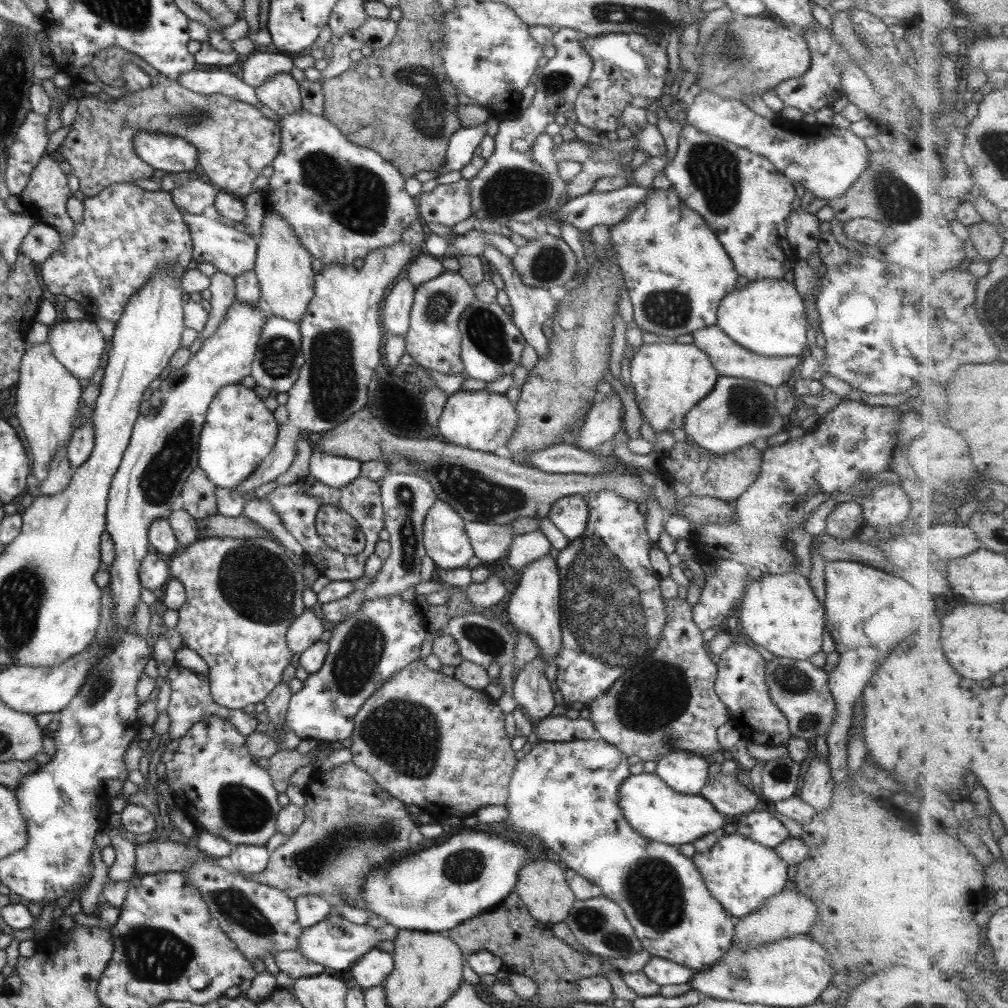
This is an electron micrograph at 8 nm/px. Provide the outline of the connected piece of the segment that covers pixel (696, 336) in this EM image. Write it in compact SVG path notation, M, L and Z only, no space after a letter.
M715 325L693 330L691 336L693 345L707 355L711 364L713 364L713 368L715 368L717 376L733 376L777 388L787 383L791 373L800 367L801 357L759 356L733 342Z

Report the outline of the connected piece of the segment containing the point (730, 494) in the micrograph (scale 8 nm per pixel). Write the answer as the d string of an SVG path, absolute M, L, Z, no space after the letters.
M684 441L675 443L666 455L671 462L663 462L663 468L667 468L667 472L669 470L675 472L675 475L663 476L670 485L672 482L681 482L687 486L687 490L693 496L710 496L723 502L737 500L738 496L753 484L760 471L761 452L752 444L743 445L731 452L717 454Z

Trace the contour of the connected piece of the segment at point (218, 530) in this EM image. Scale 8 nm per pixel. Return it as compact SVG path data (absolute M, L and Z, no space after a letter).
M215 513L196 521L200 538L269 538L266 530L242 514L227 517Z

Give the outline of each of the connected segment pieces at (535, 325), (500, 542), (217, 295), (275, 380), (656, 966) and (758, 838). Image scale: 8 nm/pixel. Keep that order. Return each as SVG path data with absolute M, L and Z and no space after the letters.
M484 246L484 250L479 256L487 260L490 270L495 270L504 282L503 292L508 296L508 304L512 308L512 323L519 329L524 341L537 352L538 358L545 358L547 352L549 352L549 341L543 335L541 326L543 326L543 322L549 321L549 318L553 316L553 310L555 310L559 300L552 298L548 289L525 286L517 275L517 271L513 268L510 259L499 253L493 246Z
M464 521L473 555L481 564L489 564L506 554L513 540L511 524L485 524L485 522Z
M215 271L209 277L207 290L211 293L210 310L203 330L199 333L199 342L203 342L215 332L215 328L225 318L225 310L231 306L235 298L234 277Z
M281 316L267 317L263 327L261 327L257 350L253 361L251 361L251 372L248 374L255 381L255 385L269 391L275 390L277 393L287 392L298 378L298 370L303 363L304 358L300 350L298 324L289 322Z
M651 956L645 966L641 968L651 982L659 986L685 984L693 976L694 971L686 966L678 965L676 962Z
M771 809L741 815L736 832L758 845L774 849L788 837L783 823L773 817Z

